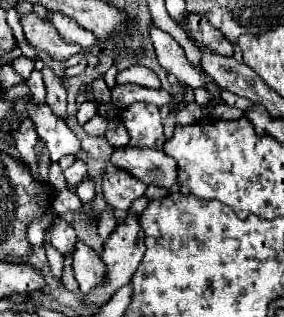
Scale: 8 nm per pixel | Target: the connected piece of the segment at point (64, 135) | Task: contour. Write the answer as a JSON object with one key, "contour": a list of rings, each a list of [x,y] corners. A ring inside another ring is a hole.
{"contour":[[[28,104],[28,114],[34,120],[36,132],[44,140],[52,162],[58,162],[66,154],[74,154],[74,156],[80,154],[80,150],[82,150],[80,138],[66,126],[66,122],[62,118],[58,118],[50,110],[48,104],[44,104],[40,108]]]}

